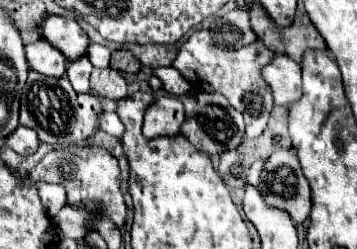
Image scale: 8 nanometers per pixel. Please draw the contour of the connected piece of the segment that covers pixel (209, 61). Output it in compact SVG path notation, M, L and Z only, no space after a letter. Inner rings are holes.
M197 31L181 45L173 67L191 83L193 89L221 93L237 111L245 115L245 137L253 139L263 133L269 113L273 109L273 97L269 93L269 87L261 79L261 65L267 65L269 57L273 57L273 51L269 51L261 41L255 41L253 45L235 51L227 51L213 45L209 31Z

